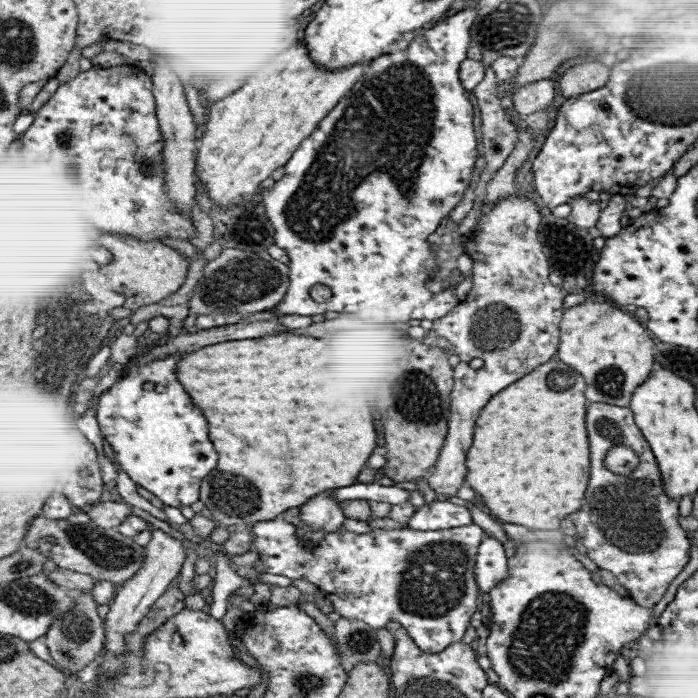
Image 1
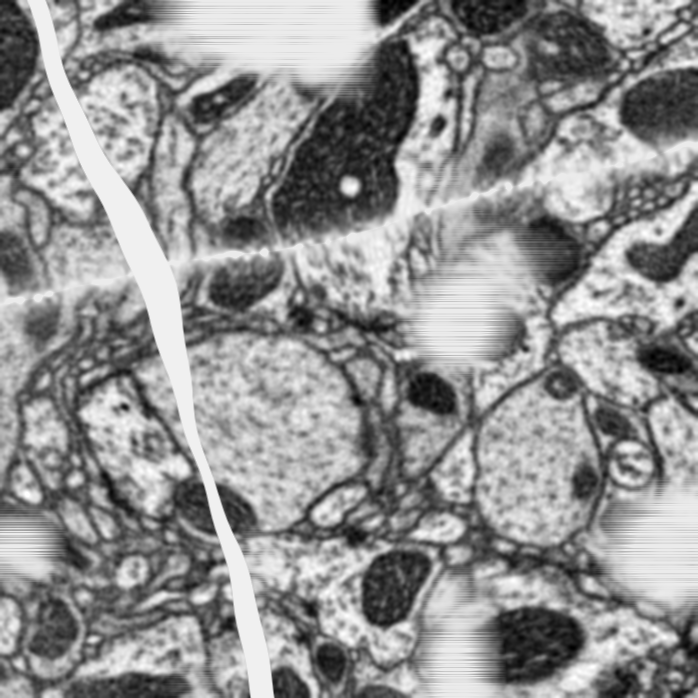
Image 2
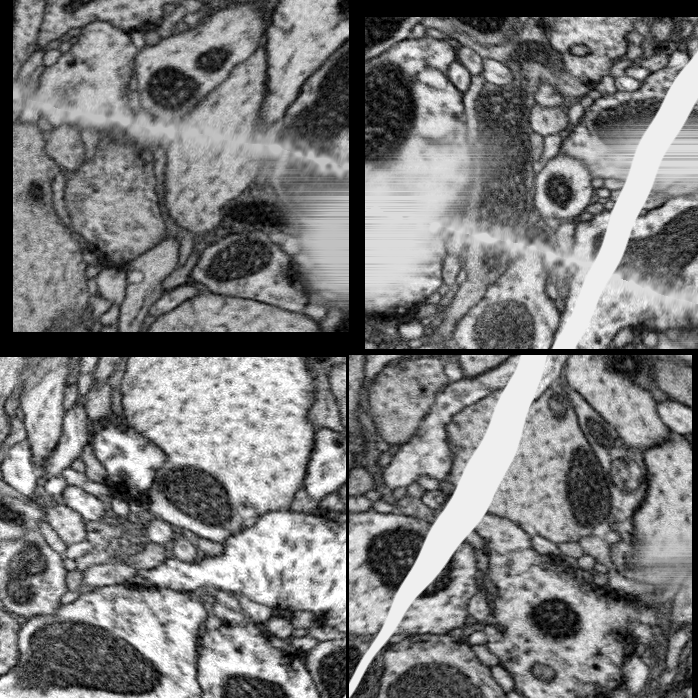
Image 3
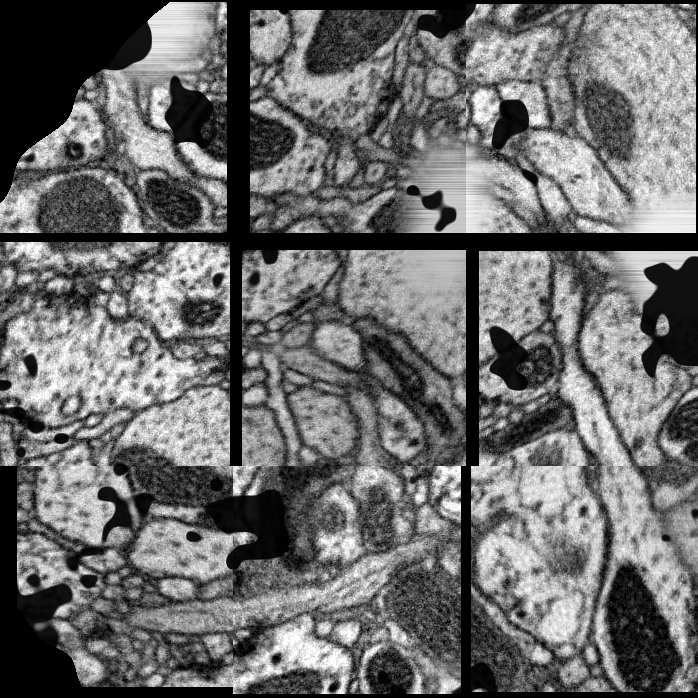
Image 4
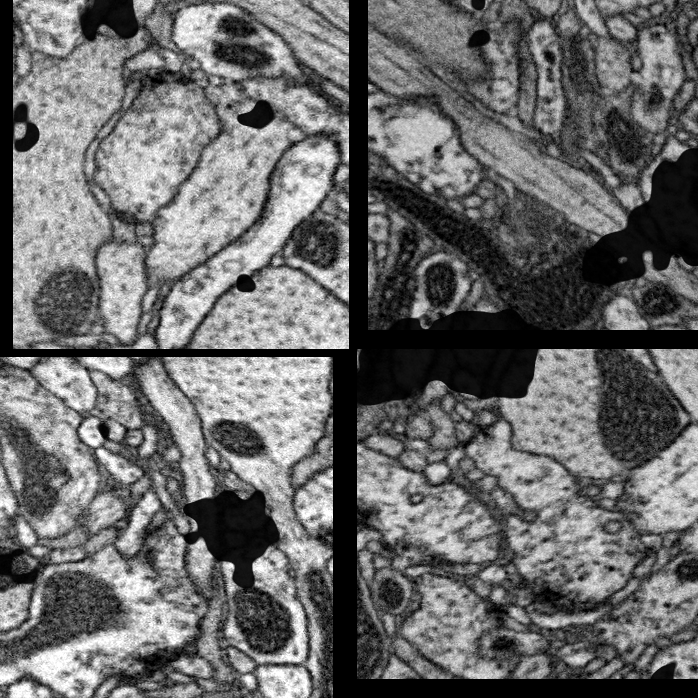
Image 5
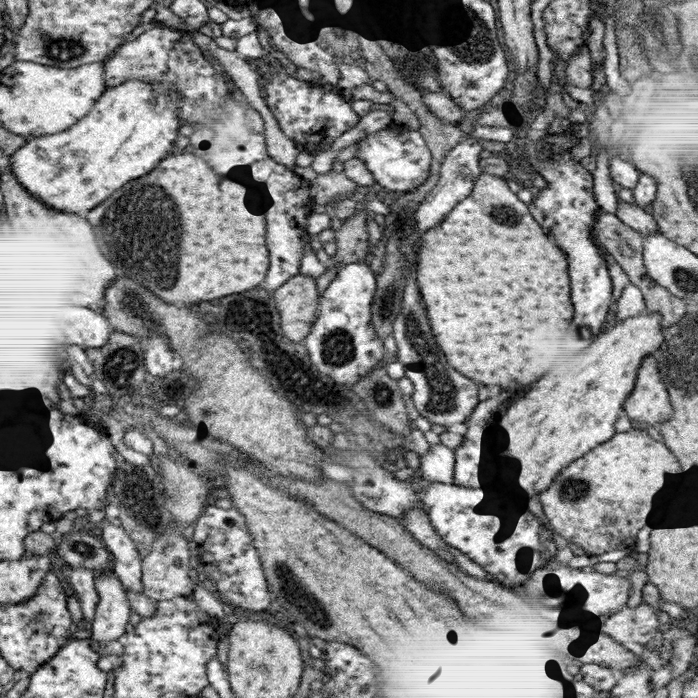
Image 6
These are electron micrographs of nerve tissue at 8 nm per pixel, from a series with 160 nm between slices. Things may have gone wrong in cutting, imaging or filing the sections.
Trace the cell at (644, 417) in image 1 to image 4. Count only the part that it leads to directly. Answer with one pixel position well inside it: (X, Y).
(83, 497)

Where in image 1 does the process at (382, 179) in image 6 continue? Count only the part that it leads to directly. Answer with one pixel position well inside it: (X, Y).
(425, 581)

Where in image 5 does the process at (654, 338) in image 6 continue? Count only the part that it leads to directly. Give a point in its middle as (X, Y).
(226, 192)

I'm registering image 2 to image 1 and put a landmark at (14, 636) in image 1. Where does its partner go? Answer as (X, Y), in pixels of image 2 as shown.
(2, 660)

